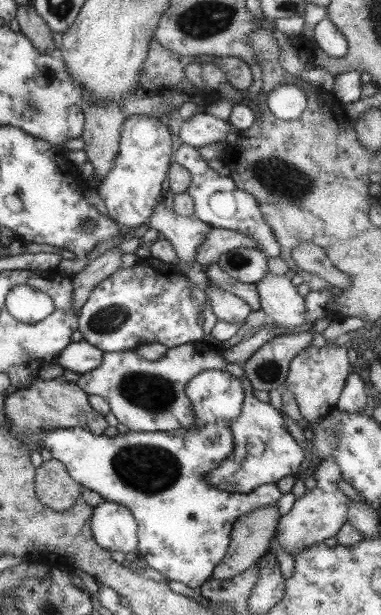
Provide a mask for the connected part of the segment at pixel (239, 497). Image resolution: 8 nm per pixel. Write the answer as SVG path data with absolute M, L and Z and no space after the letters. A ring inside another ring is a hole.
M203 368L195 374L184 389L190 399L194 420L191 428L167 432L127 432L115 437L93 435L80 428L41 431L36 437L38 445L47 449L53 459L60 461L82 488L94 491L102 501L124 505L136 521L137 562L144 562L159 571L166 581L181 581L187 587L199 587L209 579L212 569L226 552L233 524L256 507L274 505L282 494L276 484L263 484L247 493L221 491L208 484L204 477L232 453L232 434L229 423L239 415L244 398L240 381L230 373Z

